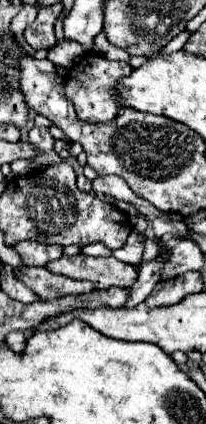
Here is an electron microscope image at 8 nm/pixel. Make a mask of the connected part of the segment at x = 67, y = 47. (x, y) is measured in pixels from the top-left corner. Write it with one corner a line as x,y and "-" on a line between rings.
65,39
65,41
59,43
55,49
49,51
47,59
53,61
55,65
63,65
63,67
71,69
73,63
75,63
75,59
81,57
83,53
85,53
85,51
83,51
83,47
81,47
79,43
75,43
75,41
67,41
67,39

